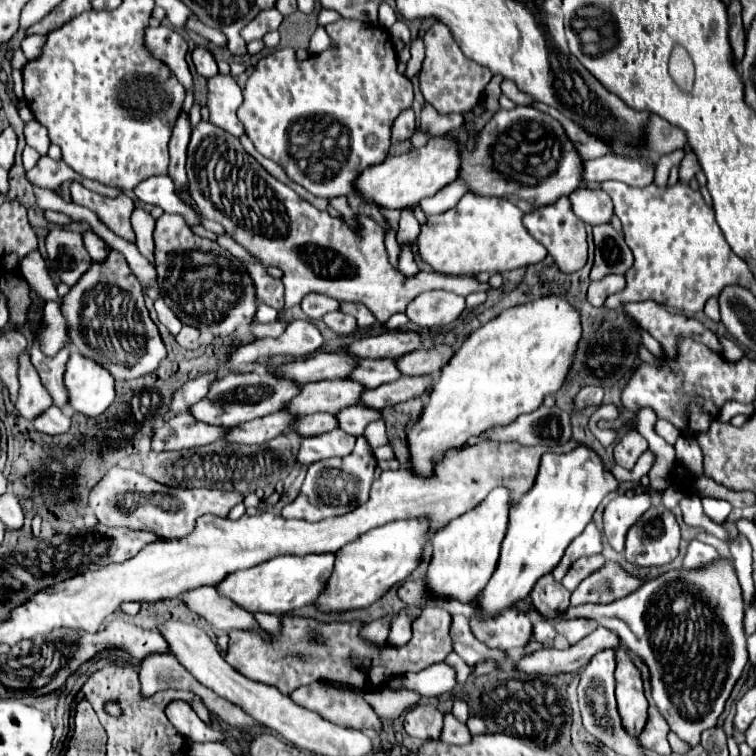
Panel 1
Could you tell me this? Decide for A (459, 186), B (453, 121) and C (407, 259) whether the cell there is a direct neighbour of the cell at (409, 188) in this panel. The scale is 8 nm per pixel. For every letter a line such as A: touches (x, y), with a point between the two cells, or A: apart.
A: touches (439, 190)
B: touches (437, 135)
C: apart

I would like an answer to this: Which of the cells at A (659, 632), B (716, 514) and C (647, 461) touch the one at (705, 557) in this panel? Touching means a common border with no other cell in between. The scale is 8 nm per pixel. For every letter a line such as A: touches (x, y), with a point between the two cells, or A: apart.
A: touches (702, 567)
B: apart
C: apart

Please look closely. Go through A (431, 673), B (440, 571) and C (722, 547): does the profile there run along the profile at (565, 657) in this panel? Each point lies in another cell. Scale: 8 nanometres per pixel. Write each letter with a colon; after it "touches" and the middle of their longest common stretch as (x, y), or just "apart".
A: apart
B: apart
C: apart

